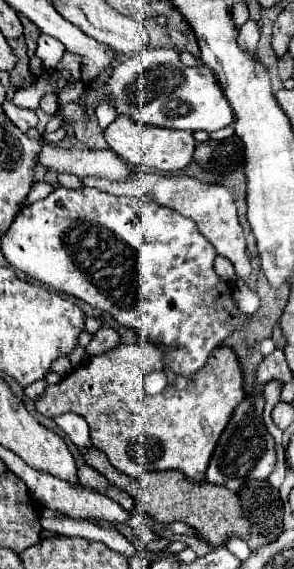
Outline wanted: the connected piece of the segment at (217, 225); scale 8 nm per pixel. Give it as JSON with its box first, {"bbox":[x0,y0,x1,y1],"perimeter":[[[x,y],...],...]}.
{"bbox":[83,173,251,279],"perimeter":[[[145,173],[145,177],[137,177],[137,181],[105,181],[105,179],[87,177],[87,179],[83,179],[83,183],[85,183],[85,187],[97,187],[99,191],[105,191],[105,193],[111,193],[111,195],[143,197],[143,199],[153,199],[161,205],[169,205],[169,209],[173,209],[173,211],[181,213],[183,217],[189,217],[197,223],[197,227],[213,243],[217,253],[227,257],[233,263],[237,279],[249,279],[251,265],[249,265],[249,257],[247,257],[245,235],[243,235],[243,229],[237,221],[235,199],[231,197],[231,193],[223,185],[205,183],[205,181],[187,177],[187,175],[161,177],[161,179],[153,179],[153,177],[161,177],[161,175]]]}

